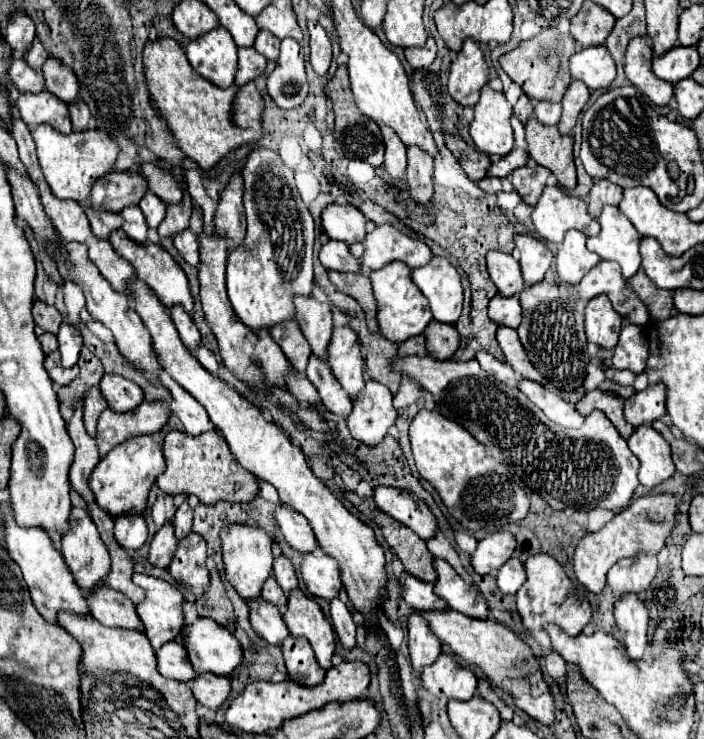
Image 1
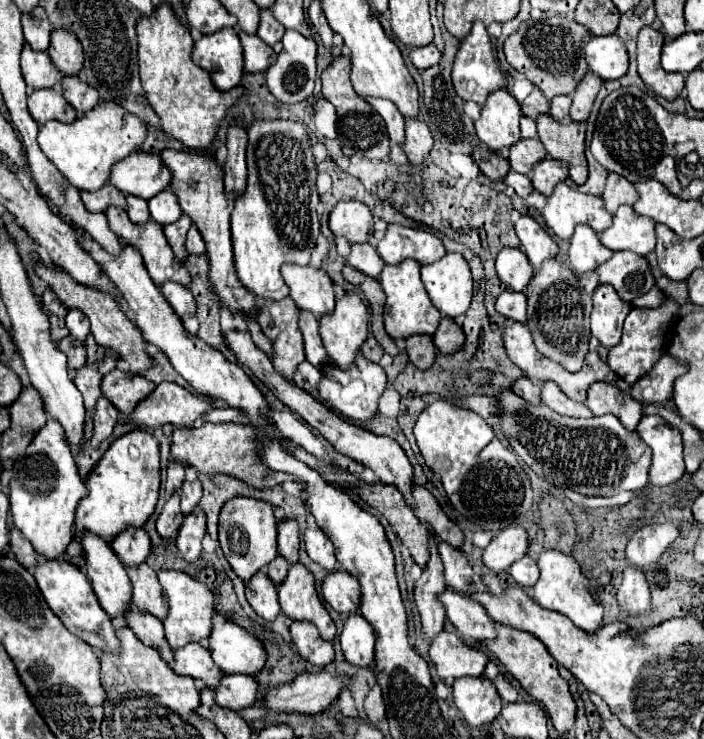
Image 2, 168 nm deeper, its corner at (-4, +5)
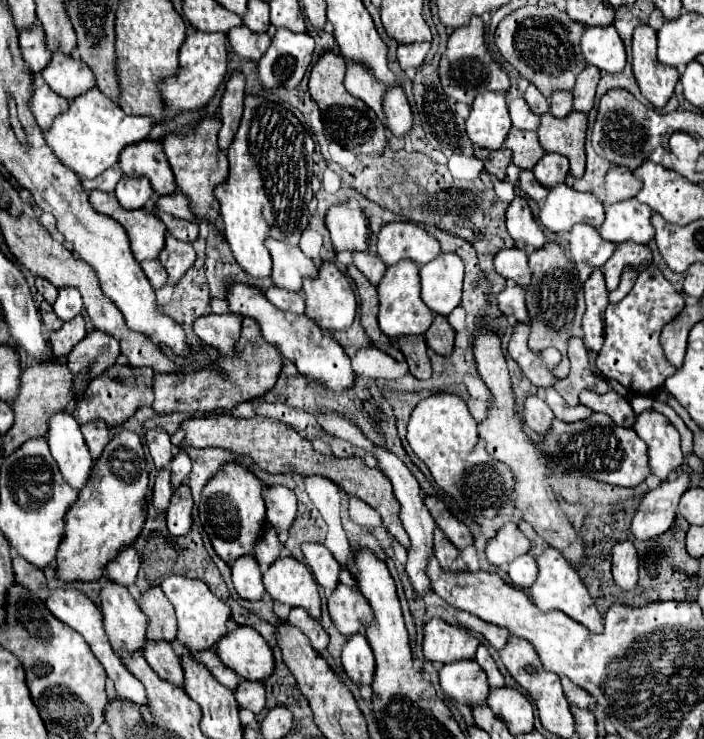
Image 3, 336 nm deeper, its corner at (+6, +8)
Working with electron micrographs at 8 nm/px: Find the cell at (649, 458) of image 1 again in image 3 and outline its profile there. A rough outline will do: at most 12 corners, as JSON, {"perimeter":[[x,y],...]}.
{"perimeter":[[657,411],[633,431],[649,447],[651,473],[665,481],[683,463],[677,429]]}

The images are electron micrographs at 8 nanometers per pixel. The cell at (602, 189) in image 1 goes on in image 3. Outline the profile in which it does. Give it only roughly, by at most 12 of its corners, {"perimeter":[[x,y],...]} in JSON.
{"perimeter":[[627,167],[605,175],[605,207],[631,199],[641,181]]}

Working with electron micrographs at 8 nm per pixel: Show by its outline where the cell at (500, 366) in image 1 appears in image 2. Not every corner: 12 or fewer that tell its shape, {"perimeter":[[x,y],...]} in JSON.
{"perimeter":[[529,378],[517,380],[513,392],[525,402],[541,404],[541,388]]}

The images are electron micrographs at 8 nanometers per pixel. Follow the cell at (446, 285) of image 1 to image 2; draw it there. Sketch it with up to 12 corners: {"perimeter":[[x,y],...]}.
{"perimeter":[[461,254],[421,266],[443,316],[467,312],[473,278]]}

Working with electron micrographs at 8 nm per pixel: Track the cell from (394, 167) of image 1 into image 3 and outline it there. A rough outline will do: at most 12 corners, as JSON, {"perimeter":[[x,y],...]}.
{"perimeter":[[347,65],[345,89],[383,117],[385,85],[361,65]]}

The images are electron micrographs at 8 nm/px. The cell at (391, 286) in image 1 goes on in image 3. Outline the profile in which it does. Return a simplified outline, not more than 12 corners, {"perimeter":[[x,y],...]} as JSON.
{"perimeter":[[411,259],[377,285],[379,329],[423,335],[433,313],[419,297]]}

